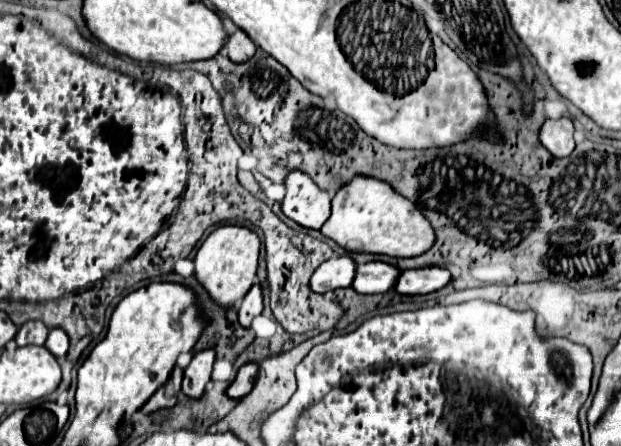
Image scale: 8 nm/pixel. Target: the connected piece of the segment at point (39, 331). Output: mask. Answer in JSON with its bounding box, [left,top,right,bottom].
[16,321,48,347]

